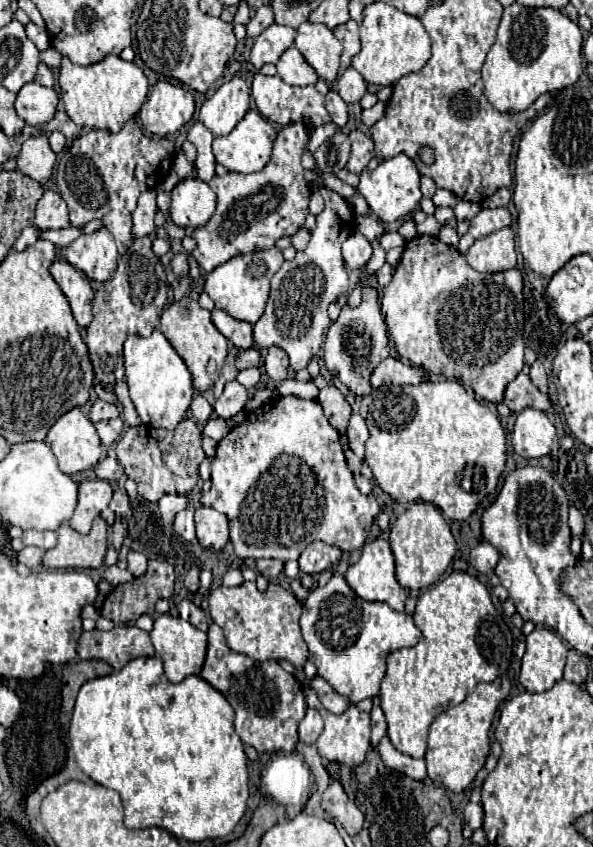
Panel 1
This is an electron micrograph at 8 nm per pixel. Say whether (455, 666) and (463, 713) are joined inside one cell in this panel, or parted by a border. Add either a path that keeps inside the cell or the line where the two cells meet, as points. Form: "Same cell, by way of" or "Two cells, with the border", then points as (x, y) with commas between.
Two cells, with the border (425, 759), (429, 729), (436, 716), (439, 716), (452, 705), (461, 704), (476, 684), (480, 682), (494, 682), (498, 676), (508, 674)

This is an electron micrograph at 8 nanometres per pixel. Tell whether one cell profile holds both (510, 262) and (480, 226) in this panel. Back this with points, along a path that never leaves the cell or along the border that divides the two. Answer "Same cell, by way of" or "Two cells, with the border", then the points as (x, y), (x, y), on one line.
Two cells, with the border (465, 255), (476, 240), (484, 238), (484, 236), (497, 232), (502, 228), (512, 227)

